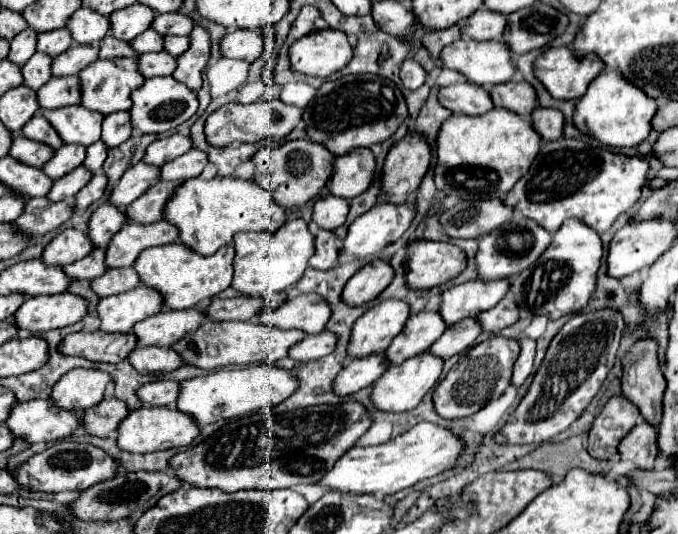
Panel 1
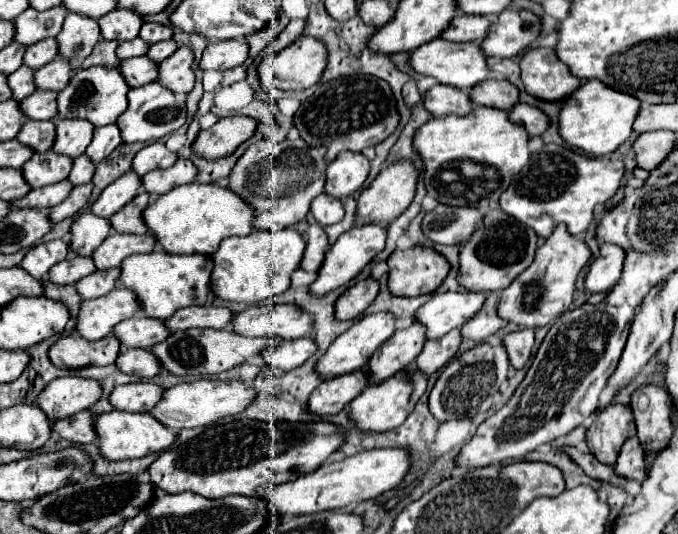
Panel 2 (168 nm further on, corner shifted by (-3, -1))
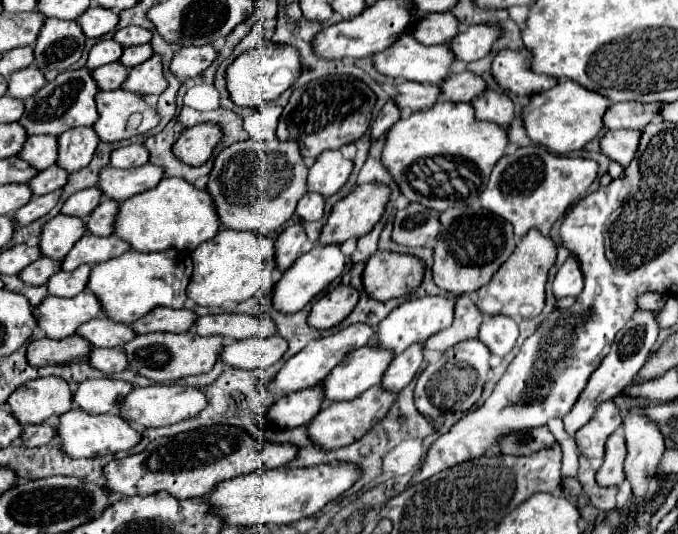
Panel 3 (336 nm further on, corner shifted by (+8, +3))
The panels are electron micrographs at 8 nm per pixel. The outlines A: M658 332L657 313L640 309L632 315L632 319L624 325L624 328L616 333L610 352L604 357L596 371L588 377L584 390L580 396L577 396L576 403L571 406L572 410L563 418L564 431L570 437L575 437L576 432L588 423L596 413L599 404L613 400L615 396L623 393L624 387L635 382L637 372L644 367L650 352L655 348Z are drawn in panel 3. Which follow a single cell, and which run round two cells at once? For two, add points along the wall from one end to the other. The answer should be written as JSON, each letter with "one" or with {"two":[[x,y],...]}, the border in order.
{"A":"one"}

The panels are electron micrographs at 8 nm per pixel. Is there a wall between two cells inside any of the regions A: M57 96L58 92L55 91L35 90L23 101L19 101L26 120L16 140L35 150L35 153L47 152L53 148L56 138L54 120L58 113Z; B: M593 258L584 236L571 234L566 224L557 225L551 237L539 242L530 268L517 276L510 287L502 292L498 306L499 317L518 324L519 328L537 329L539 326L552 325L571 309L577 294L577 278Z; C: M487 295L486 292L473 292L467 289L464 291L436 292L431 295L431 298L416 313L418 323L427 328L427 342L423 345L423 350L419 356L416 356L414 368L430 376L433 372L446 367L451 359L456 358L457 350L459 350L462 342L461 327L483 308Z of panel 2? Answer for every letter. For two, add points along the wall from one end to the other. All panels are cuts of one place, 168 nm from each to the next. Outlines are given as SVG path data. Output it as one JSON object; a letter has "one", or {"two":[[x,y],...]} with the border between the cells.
{"A":{"two":[[26,119],[40,120],[53,121]]},"B":"one","C":{"two":[[460,327],[455,327],[440,337],[427,340]]}}

